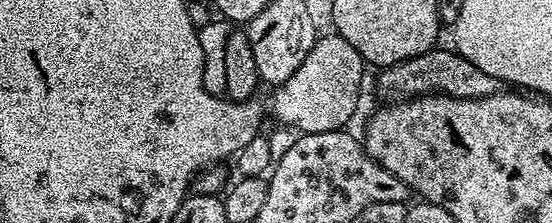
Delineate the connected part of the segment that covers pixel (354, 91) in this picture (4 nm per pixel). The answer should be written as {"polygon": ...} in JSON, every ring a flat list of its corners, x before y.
{"polygon":[[336,34,322,35,299,70,272,89,274,118,301,134,344,129,361,96,361,68,363,61,351,42]]}

